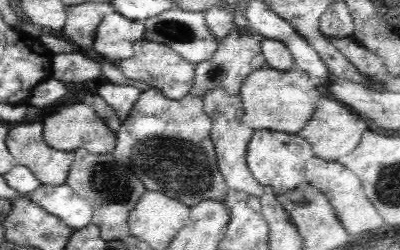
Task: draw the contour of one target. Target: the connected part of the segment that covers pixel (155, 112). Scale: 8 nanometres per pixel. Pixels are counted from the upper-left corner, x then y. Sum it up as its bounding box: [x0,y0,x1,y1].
[112,87,231,208]

